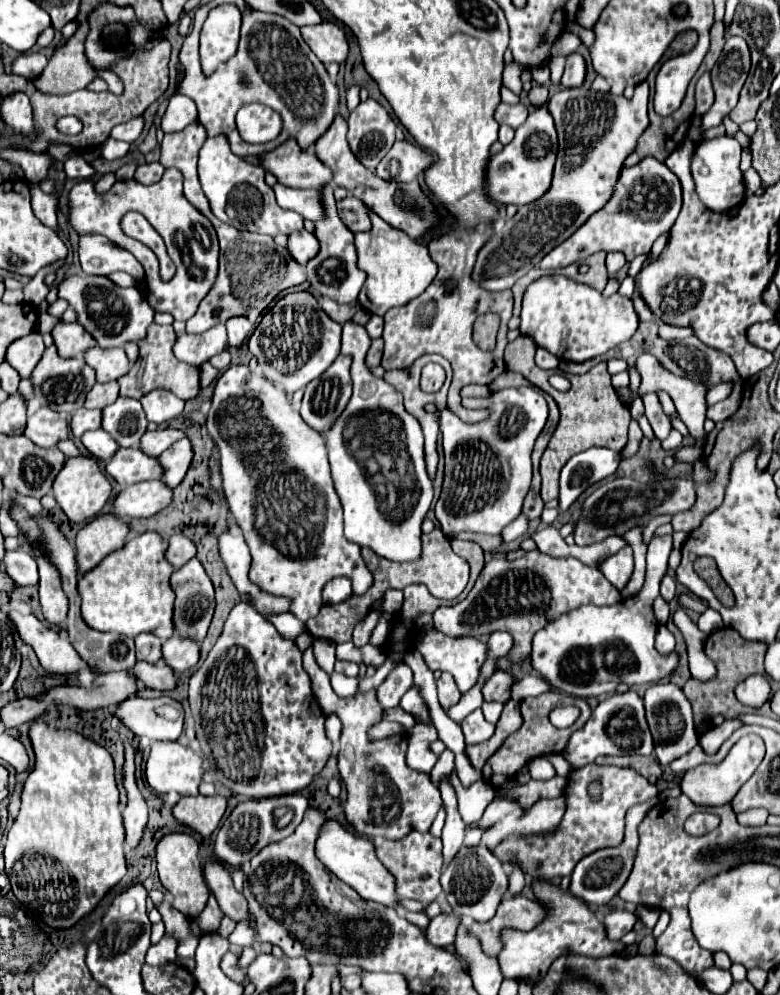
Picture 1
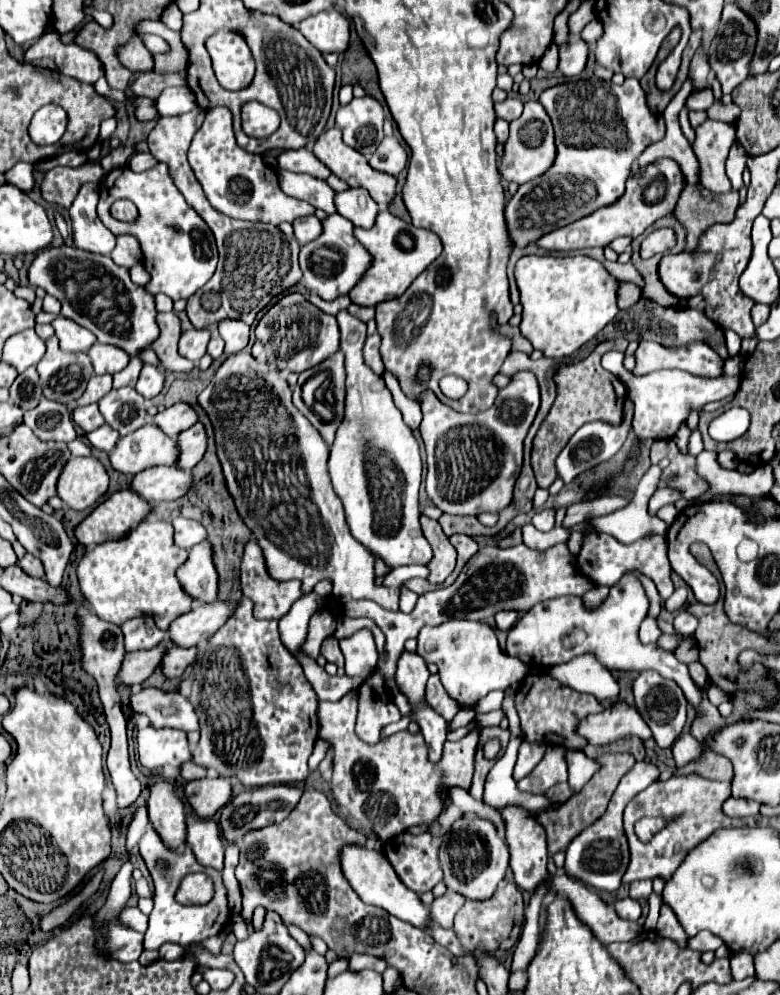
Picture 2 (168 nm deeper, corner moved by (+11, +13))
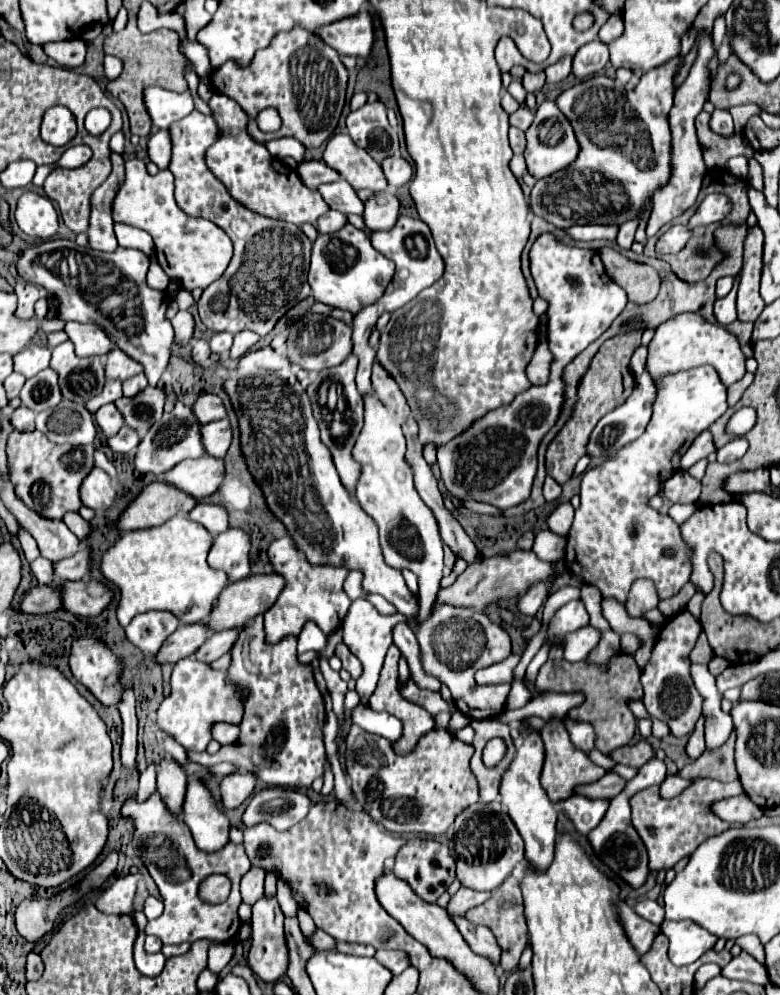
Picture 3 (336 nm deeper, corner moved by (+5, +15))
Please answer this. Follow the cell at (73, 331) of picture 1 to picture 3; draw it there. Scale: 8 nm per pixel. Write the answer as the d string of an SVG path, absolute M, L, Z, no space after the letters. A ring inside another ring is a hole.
M68 322L66 324L66 334L72 340L72 344L76 346L76 354L80 358L106 356L114 348L114 342L96 324Z

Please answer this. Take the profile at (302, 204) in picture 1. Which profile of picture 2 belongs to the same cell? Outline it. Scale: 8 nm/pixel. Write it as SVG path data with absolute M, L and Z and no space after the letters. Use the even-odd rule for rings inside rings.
M280 170L280 190L284 190L284 194L304 200L312 206L316 206L318 210L324 210L326 214L334 214L334 190L320 178L312 178L308 174L294 174L294 172L286 172Z

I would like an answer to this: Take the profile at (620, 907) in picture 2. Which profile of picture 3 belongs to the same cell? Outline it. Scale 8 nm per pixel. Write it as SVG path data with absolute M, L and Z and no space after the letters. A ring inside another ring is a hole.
M644 900L636 904L636 914L658 926L664 922L664 908L656 900Z

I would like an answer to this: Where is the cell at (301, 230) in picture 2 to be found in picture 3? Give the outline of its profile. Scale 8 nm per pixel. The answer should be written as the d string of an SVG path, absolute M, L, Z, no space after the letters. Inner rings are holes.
M330 210L326 216L322 216L322 220L318 220L318 230L320 230L320 234L336 232L336 230L340 230L344 224L348 224L346 214L336 212L336 210Z

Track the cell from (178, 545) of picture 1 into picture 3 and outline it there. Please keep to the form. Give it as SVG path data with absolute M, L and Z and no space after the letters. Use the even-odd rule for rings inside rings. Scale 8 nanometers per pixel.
M198 504L188 516L214 534L220 534L228 528L228 512L218 504Z

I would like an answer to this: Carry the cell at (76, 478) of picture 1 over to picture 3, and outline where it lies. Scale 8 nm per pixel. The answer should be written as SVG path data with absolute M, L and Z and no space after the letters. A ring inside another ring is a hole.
M94 468L86 476L86 480L82 482L80 498L82 498L84 506L88 506L88 508L92 508L96 512L104 512L114 504L116 488L114 488L110 476L104 470Z

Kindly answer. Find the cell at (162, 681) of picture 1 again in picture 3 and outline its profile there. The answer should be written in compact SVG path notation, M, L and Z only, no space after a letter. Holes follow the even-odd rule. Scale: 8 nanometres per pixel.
M246 626L232 628L232 630L222 630L222 632L214 632L206 640L206 644L196 652L196 658L200 662L214 662L214 660L218 660L226 652L230 652L230 648L234 646L234 640L238 640L238 634L242 632L242 628L246 628Z

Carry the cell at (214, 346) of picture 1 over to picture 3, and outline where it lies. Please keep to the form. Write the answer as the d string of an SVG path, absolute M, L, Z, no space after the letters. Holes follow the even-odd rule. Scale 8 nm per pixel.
M194 340L192 346L194 346L194 348L192 348L192 360L194 360L198 366L206 364L208 358L210 358L210 346L208 346L208 340Z

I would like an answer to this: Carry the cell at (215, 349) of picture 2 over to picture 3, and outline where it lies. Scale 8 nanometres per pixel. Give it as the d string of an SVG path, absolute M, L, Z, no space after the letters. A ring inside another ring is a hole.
M218 332L218 334L212 334L208 342L210 342L212 352L224 354L224 352L228 352L230 346L232 346L232 334L230 334L230 332Z

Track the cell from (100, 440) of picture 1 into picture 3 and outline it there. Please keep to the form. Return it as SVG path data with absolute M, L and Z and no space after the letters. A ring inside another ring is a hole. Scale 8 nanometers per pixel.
M124 426L116 436L108 438L108 446L114 452L132 452L132 450L136 450L138 444L140 444L140 436L130 426Z

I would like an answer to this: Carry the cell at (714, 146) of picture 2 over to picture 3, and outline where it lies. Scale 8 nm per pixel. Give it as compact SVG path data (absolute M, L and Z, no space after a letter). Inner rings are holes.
M714 110L712 112L712 120L710 120L710 128L722 136L728 136L734 132L734 124L732 124L732 116L728 110Z

